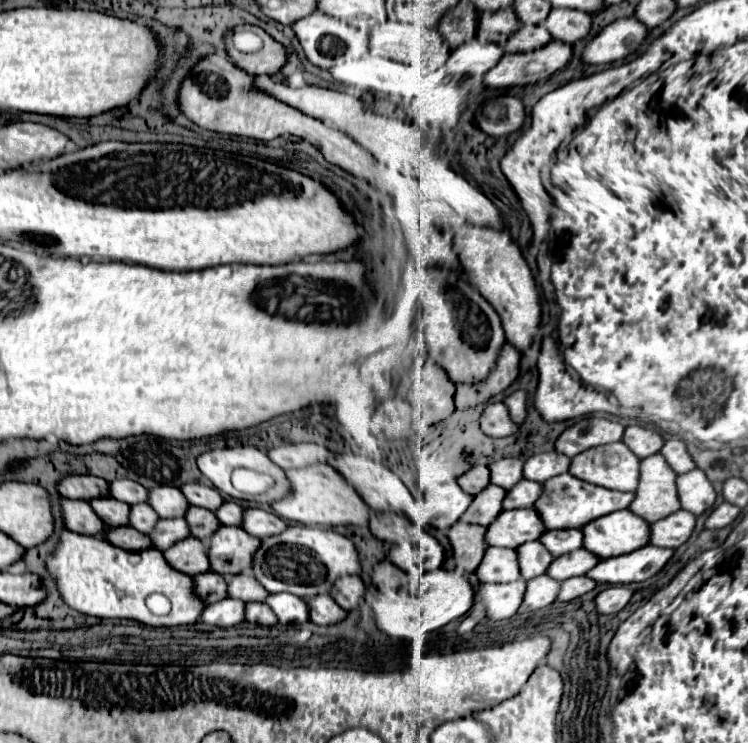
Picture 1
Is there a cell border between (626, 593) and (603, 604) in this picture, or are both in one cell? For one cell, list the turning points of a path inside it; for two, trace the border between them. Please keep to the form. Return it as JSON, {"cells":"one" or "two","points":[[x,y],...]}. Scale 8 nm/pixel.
{"cells":"one","points":[[615,599]]}

